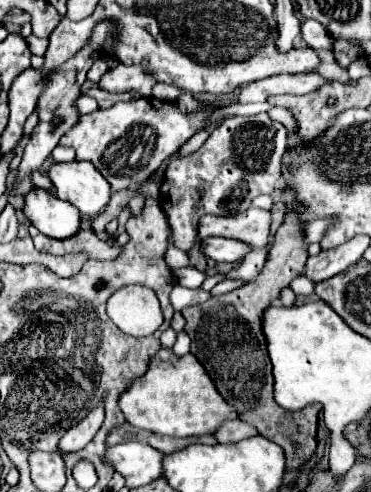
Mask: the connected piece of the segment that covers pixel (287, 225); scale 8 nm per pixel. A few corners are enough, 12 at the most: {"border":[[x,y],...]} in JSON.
{"border":[[288,203],[260,275],[186,307],[186,333],[242,421],[288,469],[316,449],[320,403],[278,407],[264,311],[304,273]]}

